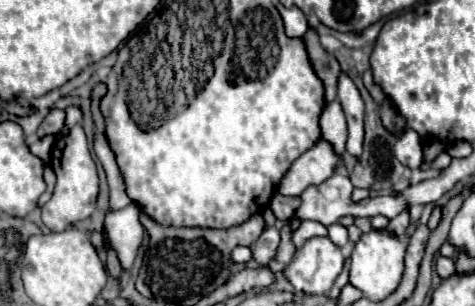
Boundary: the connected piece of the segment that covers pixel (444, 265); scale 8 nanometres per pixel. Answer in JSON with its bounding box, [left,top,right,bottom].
[436,256,456,278]

